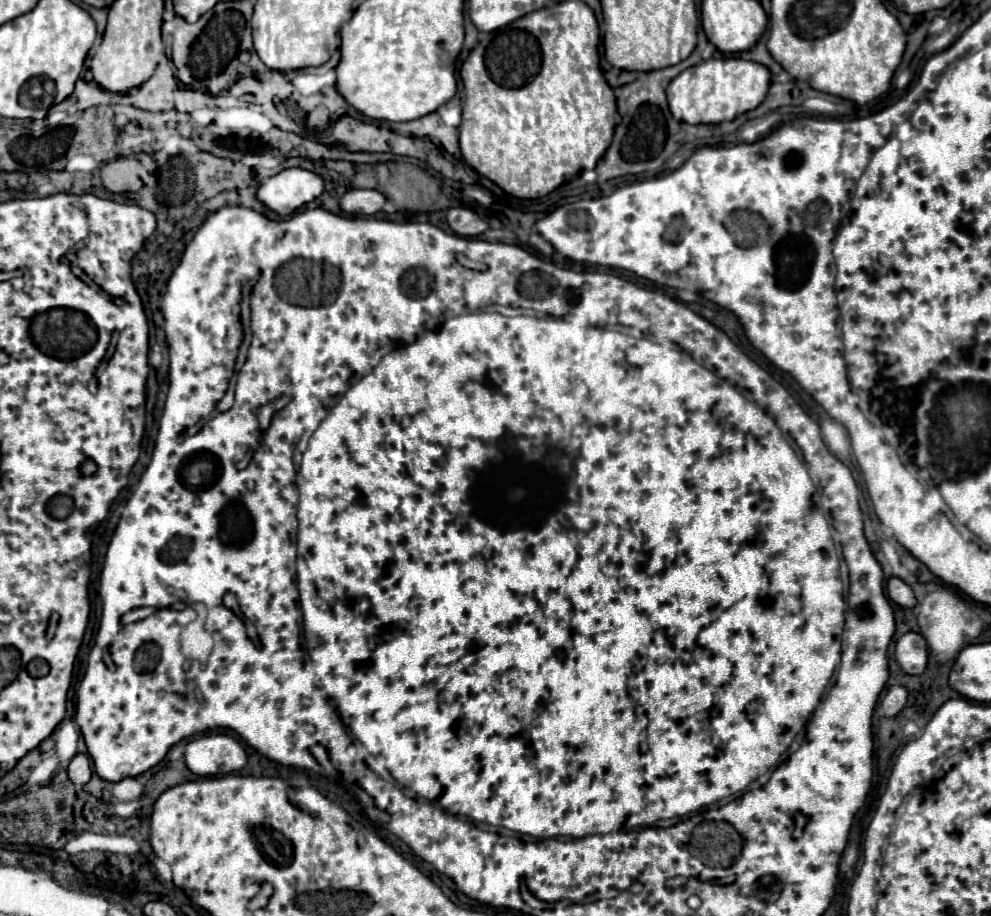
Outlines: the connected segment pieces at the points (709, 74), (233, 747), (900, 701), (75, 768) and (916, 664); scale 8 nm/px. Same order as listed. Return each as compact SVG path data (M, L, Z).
M711 58L683 70L667 86L668 106L677 122L687 124L729 122L757 108L767 96L769 84L771 84L771 72L757 62L741 58L719 58L719 60Z
M207 734L187 744L185 762L197 776L223 776L241 770L247 762L247 752L227 734Z
M889 686L879 708L881 708L883 716L891 718L891 716L897 716L901 712L905 702L907 702L907 690L903 686Z
M77 754L69 768L67 768L67 774L69 774L69 780L75 784L75 786L83 786L89 782L91 778L91 764L89 764L89 758L85 754Z
M917 632L903 634L895 644L895 660L905 674L921 674L927 666L927 642Z

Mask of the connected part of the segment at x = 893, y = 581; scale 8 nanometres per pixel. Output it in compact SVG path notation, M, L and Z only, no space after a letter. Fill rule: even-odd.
M889 578L889 580L887 580L887 594L889 594L889 598L891 598L895 604L905 606L905 608L915 606L915 602L917 602L913 590L911 590L901 578Z

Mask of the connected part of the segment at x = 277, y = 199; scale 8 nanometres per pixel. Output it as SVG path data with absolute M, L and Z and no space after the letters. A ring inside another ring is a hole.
M289 168L267 178L259 190L257 200L279 216L289 216L303 204L309 204L323 192L323 178L303 170Z

